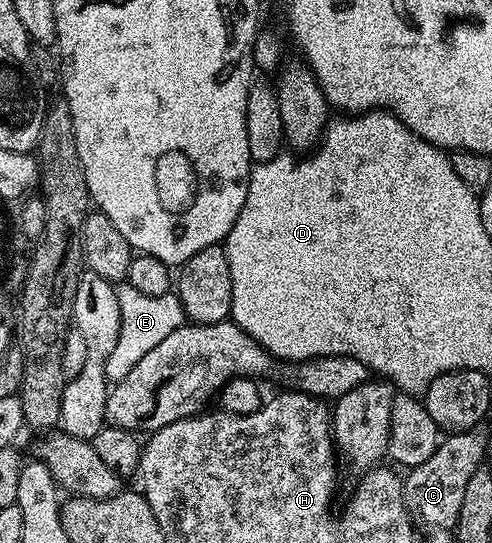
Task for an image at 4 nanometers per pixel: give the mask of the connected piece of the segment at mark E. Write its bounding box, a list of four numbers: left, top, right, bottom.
[105,283,187,383]

